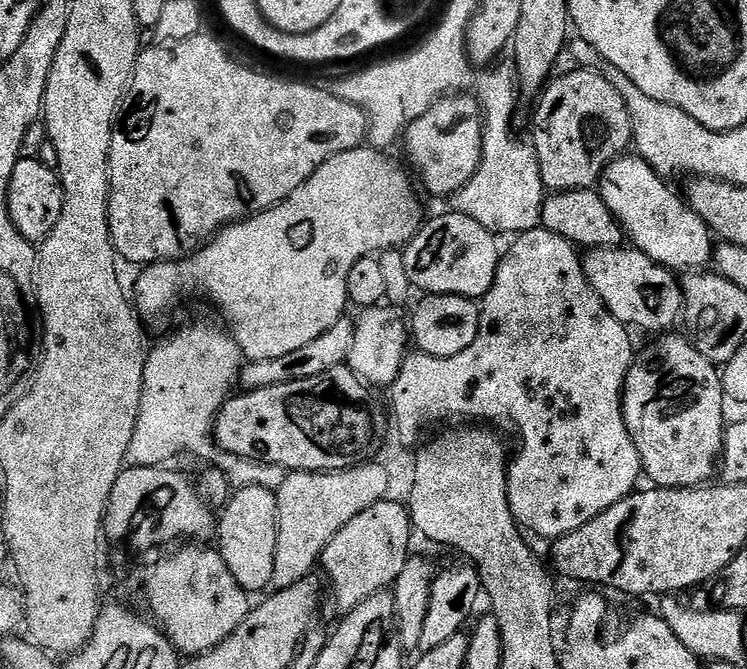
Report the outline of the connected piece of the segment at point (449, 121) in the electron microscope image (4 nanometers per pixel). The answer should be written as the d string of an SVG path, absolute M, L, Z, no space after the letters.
M440 98L422 118L408 125L408 131L402 137L402 144L408 147L407 163L416 167L415 175L420 175L419 183L432 196L455 197L462 186L466 186L474 178L480 165L482 150L484 149L484 126L482 123L482 108L472 100L452 100L456 98Z

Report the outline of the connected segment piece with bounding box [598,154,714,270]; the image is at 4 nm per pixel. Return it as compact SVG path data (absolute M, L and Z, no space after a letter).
M625 154L613 160L600 177L598 191L623 228L631 247L645 252L654 263L669 270L703 269L713 259L713 233L686 203L685 197L681 193L679 196L668 184L671 183L654 171L642 157Z

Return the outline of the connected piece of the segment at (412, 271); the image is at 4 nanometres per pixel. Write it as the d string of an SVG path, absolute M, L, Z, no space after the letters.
M455 210L431 220L432 217L403 249L406 274L413 289L434 296L465 296L479 301L490 290L502 259L497 237L474 218Z

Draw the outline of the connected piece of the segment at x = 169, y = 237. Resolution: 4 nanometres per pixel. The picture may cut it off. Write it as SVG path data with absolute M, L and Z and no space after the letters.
M207 34L186 38L186 42L145 48L132 71L126 103L112 129L108 155L108 225L116 255L121 261L129 260L132 264L140 264L139 266L179 261L209 243L221 228L227 228L229 224L247 220L249 216L256 216L259 212L281 204L287 196L294 194L294 190L298 190L298 186L302 186L302 182L306 182L306 178L310 178L310 174L314 174L318 166L334 158L334 154L361 147L365 143L364 135L367 132L369 135L368 115L357 104L346 102L335 91L323 92L322 89L311 88L308 84L291 84L288 80L279 80L276 76L243 68L228 57L227 50L214 37Z

